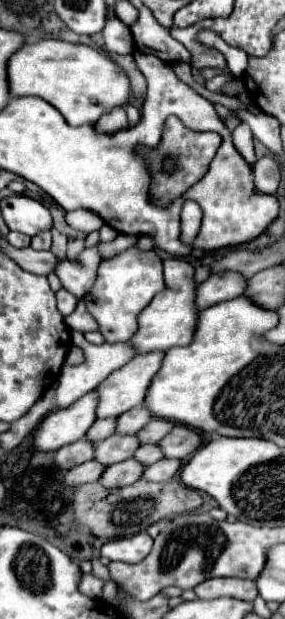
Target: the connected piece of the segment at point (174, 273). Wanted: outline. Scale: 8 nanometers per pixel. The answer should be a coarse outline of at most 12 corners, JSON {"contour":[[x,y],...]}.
{"contour":[[163,261],[167,283],[139,315],[137,353],[193,341],[195,267]]}

